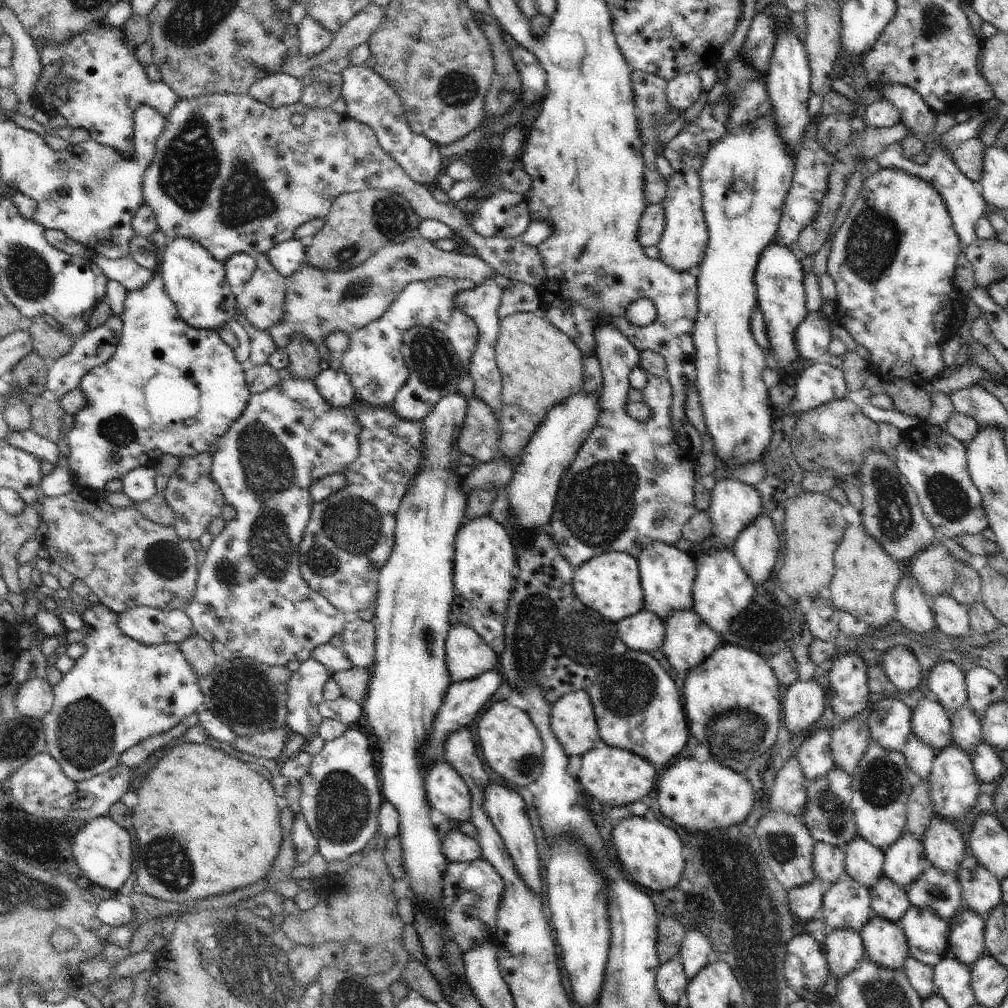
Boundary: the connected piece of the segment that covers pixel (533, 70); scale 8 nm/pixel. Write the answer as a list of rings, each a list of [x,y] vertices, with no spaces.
[[[519,44],[511,53],[523,84],[520,98],[525,105],[542,100],[540,98],[543,98],[547,92],[547,74],[540,61],[527,48]]]

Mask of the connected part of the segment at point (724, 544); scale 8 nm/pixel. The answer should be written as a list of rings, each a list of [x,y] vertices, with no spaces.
[[[732,479],[716,481],[715,487],[711,491],[710,506],[707,510],[711,522],[709,535],[692,543],[688,554],[696,562],[696,558],[703,553],[734,548],[737,536],[740,536],[740,533],[748,528],[762,512],[760,495],[753,486]]]

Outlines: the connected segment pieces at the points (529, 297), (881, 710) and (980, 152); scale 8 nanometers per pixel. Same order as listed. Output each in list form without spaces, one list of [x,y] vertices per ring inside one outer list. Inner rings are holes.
[[[512,279],[503,290],[497,313],[501,319],[509,314],[526,311],[540,313],[541,298],[537,287]]]
[[[884,697],[872,707],[867,719],[871,738],[889,751],[905,750],[906,741],[912,736],[913,709],[903,701]]]
[[[974,137],[961,142],[956,150],[953,150],[953,159],[964,176],[978,183],[982,178],[983,160],[986,151],[987,146],[982,142],[982,139]]]

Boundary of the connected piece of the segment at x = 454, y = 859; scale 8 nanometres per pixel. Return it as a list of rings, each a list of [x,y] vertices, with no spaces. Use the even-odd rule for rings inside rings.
[[[458,829],[446,834],[441,843],[442,852],[449,863],[472,862],[483,856],[478,841],[471,836],[466,836]]]

